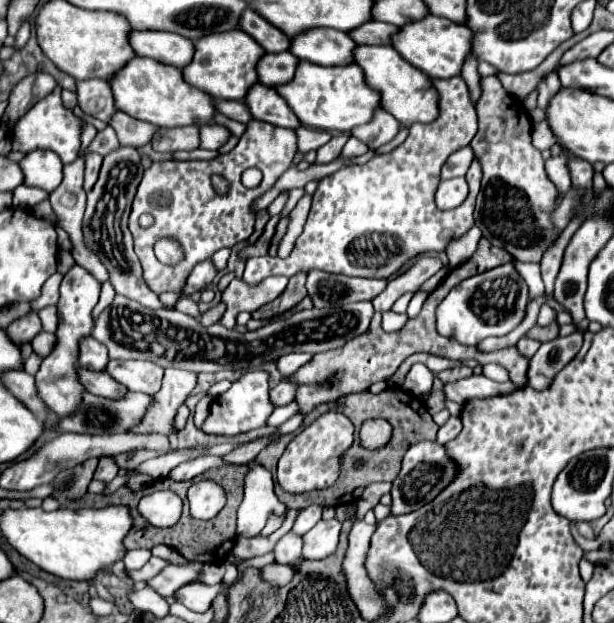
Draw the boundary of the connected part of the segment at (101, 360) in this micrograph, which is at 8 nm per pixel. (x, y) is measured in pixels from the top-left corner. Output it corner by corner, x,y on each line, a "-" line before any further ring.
87,336
81,340
79,346
79,366
91,372
105,372
109,362
107,348
101,342
95,342
95,338

